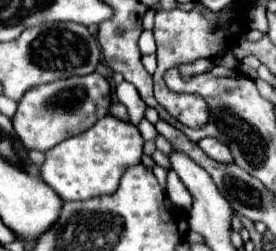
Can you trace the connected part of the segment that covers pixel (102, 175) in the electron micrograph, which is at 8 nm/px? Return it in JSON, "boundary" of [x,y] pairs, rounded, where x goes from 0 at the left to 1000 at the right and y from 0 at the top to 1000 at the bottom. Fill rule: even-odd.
{"boundary":[[[406,458],[370,466],[312,514],[225,570],[196,594],[167,602],[167,633],[145,665],[152,713],[232,793],[232,801],[312,801],[362,777],[399,777],[428,753],[435,705],[457,665],[493,657],[514,625],[514,538],[507,522],[457,482],[435,482]]]}

